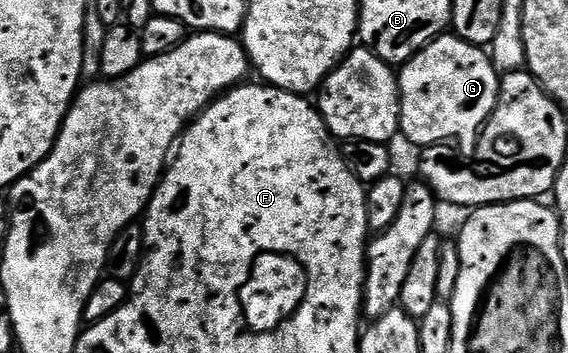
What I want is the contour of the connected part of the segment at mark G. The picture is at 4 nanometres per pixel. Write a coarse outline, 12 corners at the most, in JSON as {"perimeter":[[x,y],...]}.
{"perimeter":[[451,32],[402,63],[416,148],[478,139],[499,99],[490,53]]}

